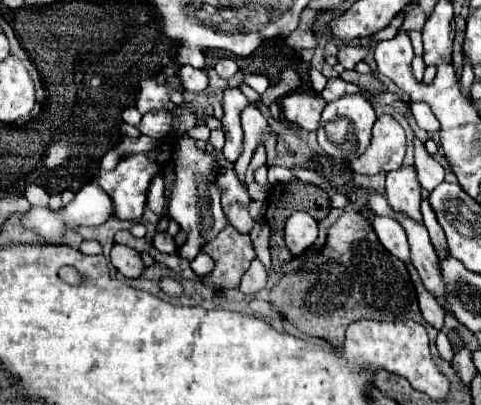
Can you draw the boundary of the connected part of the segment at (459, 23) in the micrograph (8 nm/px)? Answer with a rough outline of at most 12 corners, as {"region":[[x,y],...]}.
{"region":[[456,16],[452,66],[458,78],[464,66],[464,18]]}

